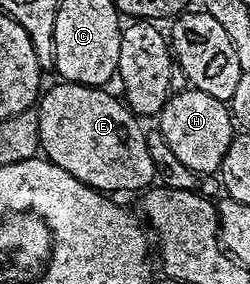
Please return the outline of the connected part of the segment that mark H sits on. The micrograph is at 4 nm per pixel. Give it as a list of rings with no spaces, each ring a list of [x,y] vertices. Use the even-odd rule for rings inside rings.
[[[187,88],[173,93],[158,115],[160,134],[168,145],[168,150],[193,175],[215,175],[219,171],[222,160],[230,148],[234,137],[234,119],[229,107],[214,96],[206,96],[206,92]]]

